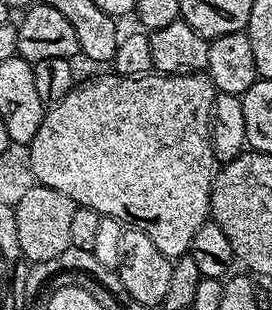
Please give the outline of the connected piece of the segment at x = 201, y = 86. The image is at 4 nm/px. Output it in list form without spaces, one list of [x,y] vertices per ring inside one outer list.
[[[115,73],[97,74],[84,82],[77,82],[62,101],[58,101],[44,113],[42,125],[38,125],[38,133],[34,133],[31,143],[27,144],[29,151],[29,165],[37,184],[57,190],[73,199],[77,207],[89,207],[94,209],[102,217],[118,219],[125,225],[137,227],[144,231],[166,253],[166,257],[173,261],[182,255],[187,255],[192,250],[194,233],[202,229],[204,223],[209,222],[211,209],[211,189],[214,176],[214,156],[212,153],[212,137],[210,134],[210,116],[212,106],[217,97],[216,86],[204,73],[191,75],[162,75],[153,73],[144,75],[141,79],[124,79]]]

